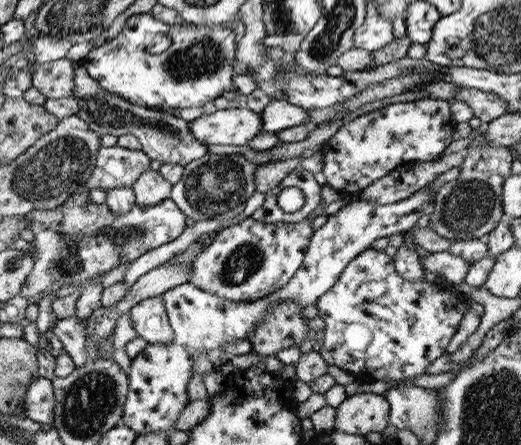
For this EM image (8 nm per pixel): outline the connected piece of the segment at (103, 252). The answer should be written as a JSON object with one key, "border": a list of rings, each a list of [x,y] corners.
{"border":[[[77,190],[57,208],[30,211],[24,218],[34,234],[32,242],[28,243],[34,253],[29,254],[33,267],[19,294],[30,305],[37,304],[45,295],[56,297],[55,292],[64,284],[82,287],[88,279],[106,274],[117,264],[132,262],[144,252],[173,241],[187,228],[185,214],[172,200],[165,199],[146,207],[134,204],[128,213],[112,217],[106,205],[96,206],[90,202],[86,190]]]}

